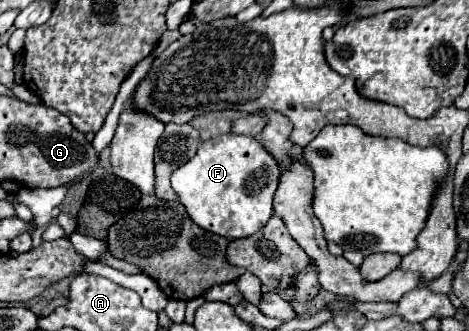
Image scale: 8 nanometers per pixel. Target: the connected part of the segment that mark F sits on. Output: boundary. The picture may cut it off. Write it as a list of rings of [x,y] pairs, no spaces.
[[[228,133],[204,141],[198,147],[198,153],[172,173],[170,181],[180,203],[186,207],[188,215],[198,227],[222,235],[228,241],[234,241],[240,237],[250,237],[252,233],[260,231],[266,225],[266,221],[274,215],[272,195],[276,191],[276,175],[280,175],[280,167],[276,167],[276,159],[266,151],[266,147],[258,139],[250,135]]]

